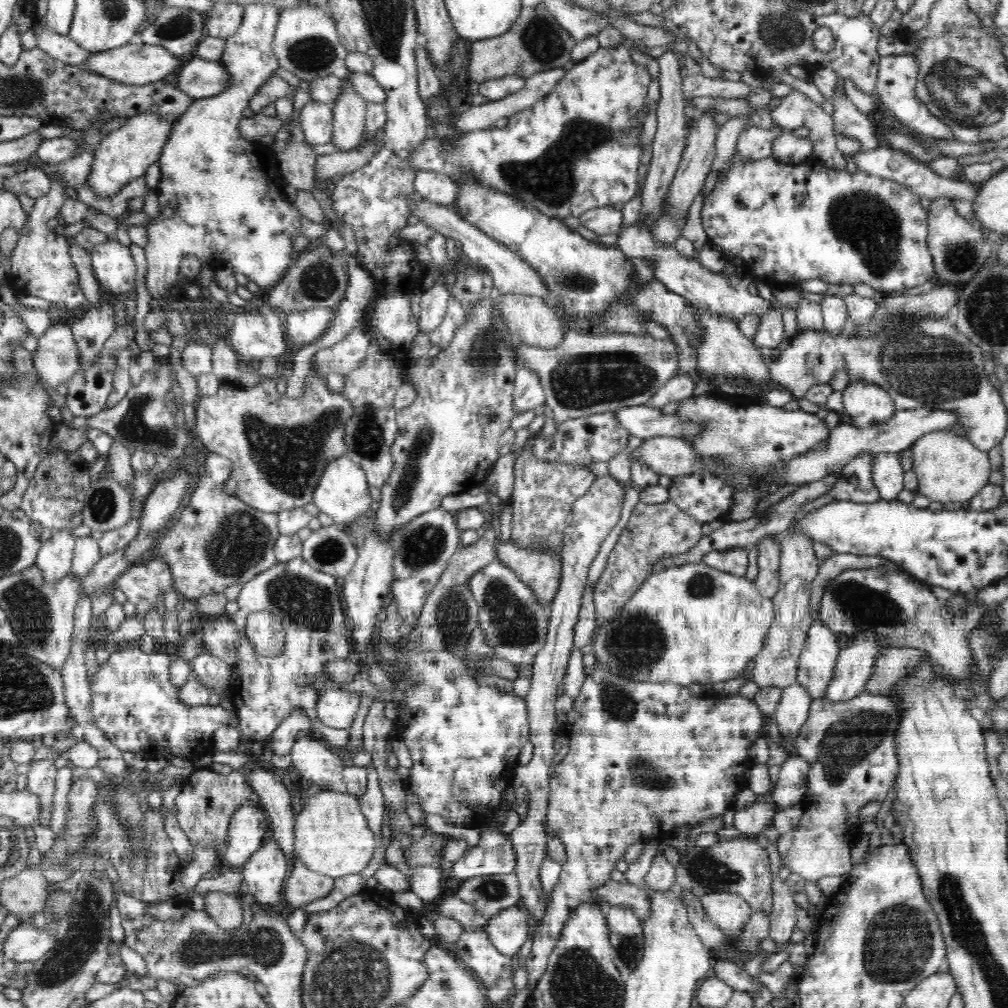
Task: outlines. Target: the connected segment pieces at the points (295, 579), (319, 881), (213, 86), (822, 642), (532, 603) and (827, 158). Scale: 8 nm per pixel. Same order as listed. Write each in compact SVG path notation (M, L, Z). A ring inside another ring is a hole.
M301 557L282 562L270 570L245 583L237 599L239 610L230 616L240 634L237 647L238 662L232 666L232 688L228 692L239 718L238 729L242 736L254 742L258 751L268 746L270 736L281 720L294 709L302 709L309 716L312 728L309 730L329 746L346 746L350 728L332 730L317 717L316 703L320 698L310 684L317 674L325 674L325 664L336 658L353 657L348 638L348 625L340 605L337 579L319 572ZM252 612L272 612L281 620L285 631L285 645L276 657L248 658L248 641L245 634L246 621Z
M293 861L284 886L284 898L291 908L300 908L309 902L328 896L337 886L330 876L310 870L303 862Z
M192 56L175 77L178 87L195 100L222 94L230 86L230 75L221 62L212 63Z
M820 621L814 622L800 653L797 672L797 684L812 695L812 700L827 694L840 651L838 635Z
M494 560L486 568L478 570L470 578L468 587L479 607L477 623L486 636L484 640L494 649L494 656L518 666L531 666L537 652L543 649L546 642L550 608L544 609L536 601L532 589L514 575L510 566L499 560Z
M792 91L788 96L782 98L782 103L771 112L773 124L782 127L783 130L791 131L799 127L805 127L809 132L809 142L814 145L813 157L823 162L824 166L834 170L844 170L846 168L846 156L837 148L833 116L829 116L824 110L810 100L808 96L799 91Z

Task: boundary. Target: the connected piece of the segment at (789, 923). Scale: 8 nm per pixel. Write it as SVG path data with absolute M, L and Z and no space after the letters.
M776 873L772 874L773 905L769 910L769 936L780 946L790 943L790 936L796 928L797 905L794 903L794 893L785 880Z

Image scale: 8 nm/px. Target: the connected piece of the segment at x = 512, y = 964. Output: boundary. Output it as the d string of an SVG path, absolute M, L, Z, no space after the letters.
M465 930L455 944L456 950L453 954L466 968L474 972L474 975L484 986L485 998L488 998L493 1006L500 1006L510 994L514 994L512 978L517 966L515 956L502 954L492 944L489 935L484 930Z

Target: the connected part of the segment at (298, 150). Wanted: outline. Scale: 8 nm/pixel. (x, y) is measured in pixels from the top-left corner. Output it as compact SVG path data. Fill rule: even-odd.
M291 138L284 152L276 155L284 183L292 184L297 190L304 192L315 188L314 165L317 156L308 143L298 143Z

